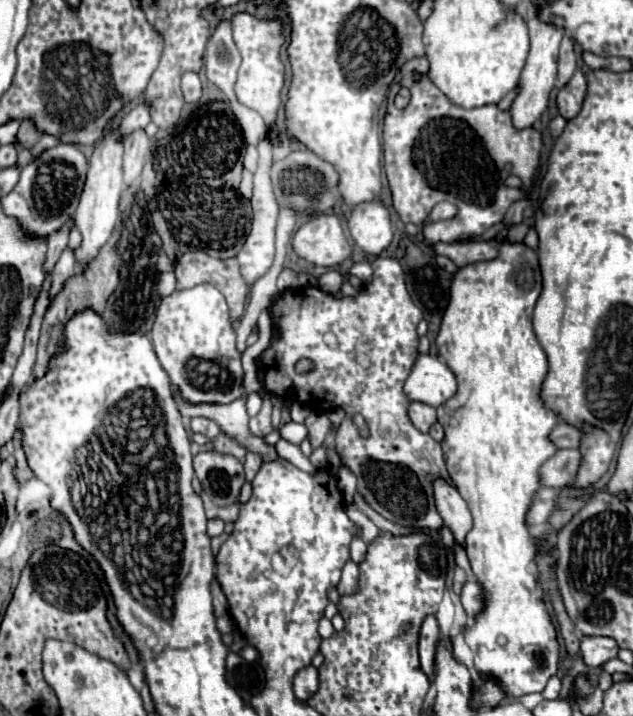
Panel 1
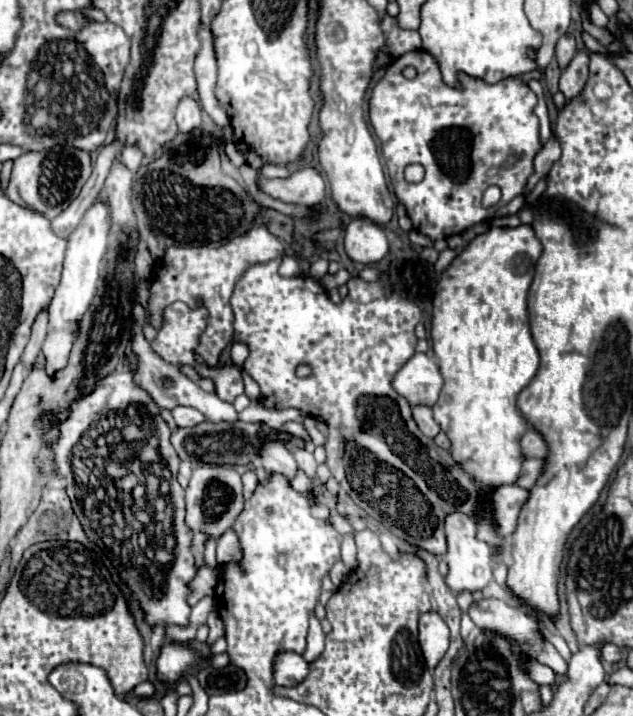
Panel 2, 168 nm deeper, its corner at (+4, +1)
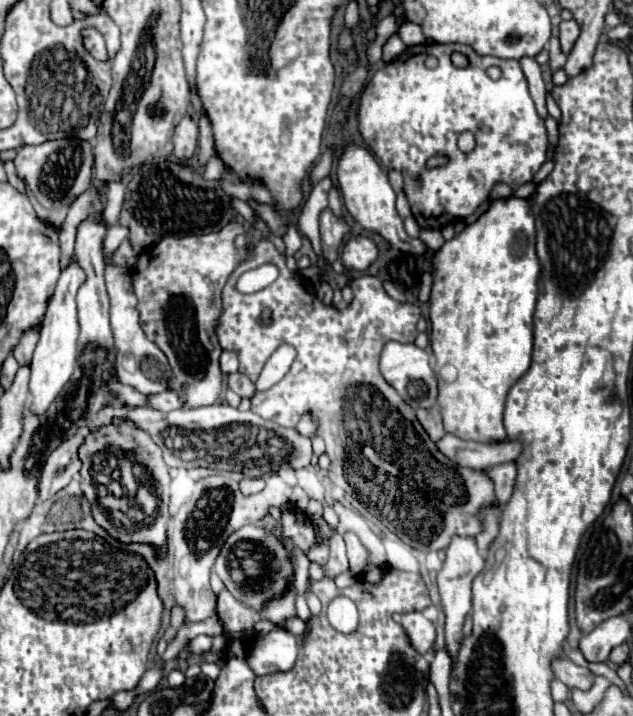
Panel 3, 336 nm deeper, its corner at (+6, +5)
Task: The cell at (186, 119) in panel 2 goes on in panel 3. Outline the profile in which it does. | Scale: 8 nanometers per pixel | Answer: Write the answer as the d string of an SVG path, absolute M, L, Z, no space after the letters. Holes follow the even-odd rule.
M184 116L174 130L174 152L172 154L180 162L186 162L194 156L196 146L198 146L198 124L190 116Z

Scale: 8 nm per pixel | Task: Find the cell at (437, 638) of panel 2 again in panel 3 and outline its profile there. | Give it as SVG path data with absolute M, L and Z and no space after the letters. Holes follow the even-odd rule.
M422 612L404 614L404 616L400 618L400 624L404 626L404 632L406 632L410 644L412 644L420 654L426 654L426 652L434 646L434 638L436 638L434 624L432 624Z

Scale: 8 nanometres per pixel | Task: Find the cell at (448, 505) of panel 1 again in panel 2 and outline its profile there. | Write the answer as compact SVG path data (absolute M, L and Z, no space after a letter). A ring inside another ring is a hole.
M452 512L450 516L446 516L444 520L444 532L446 532L446 540L448 540L448 552L446 552L446 560L448 560L448 576L446 576L446 584L454 594L460 594L462 590L482 590L490 578L492 578L492 550L486 542L480 542L476 538L476 524L470 516L462 514L462 512Z

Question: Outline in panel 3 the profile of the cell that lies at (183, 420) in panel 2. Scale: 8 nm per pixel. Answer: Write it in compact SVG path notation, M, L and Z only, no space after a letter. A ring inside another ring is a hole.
M158 392L152 396L146 396L146 402L150 408L162 410L162 412L170 412L170 410L176 410L182 406L182 402L178 400L178 396L174 392Z

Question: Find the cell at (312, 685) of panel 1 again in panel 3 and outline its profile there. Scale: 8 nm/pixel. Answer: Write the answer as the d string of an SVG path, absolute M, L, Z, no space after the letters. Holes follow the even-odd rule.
M284 630L258 636L248 652L248 664L256 676L290 670L296 662L296 638Z

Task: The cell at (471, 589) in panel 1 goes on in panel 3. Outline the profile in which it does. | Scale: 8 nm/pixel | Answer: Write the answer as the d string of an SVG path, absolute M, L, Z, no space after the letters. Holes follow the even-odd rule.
M556 658L552 662L552 670L558 680L562 680L566 686L578 688L578 690L590 690L594 684L594 678L596 678L594 672L590 672L588 668L576 666L568 658Z

